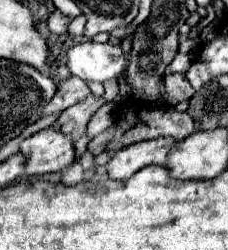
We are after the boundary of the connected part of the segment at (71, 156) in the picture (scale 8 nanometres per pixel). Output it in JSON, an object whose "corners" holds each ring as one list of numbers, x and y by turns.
{"corners":[[54,127,42,129,24,139,20,151,28,157,26,175,56,173,76,161,74,141,70,139,70,135,64,135]]}

